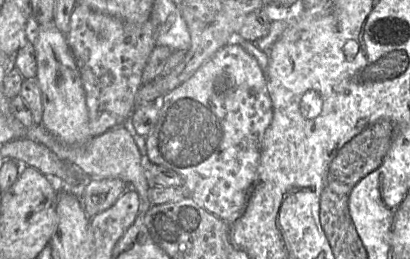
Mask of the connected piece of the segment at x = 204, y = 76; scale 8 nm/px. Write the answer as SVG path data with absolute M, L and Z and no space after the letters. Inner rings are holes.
M229 44L218 50L189 79L161 98L157 122L146 136L147 156L153 164L180 174L188 196L229 223L241 214L244 195L257 176L263 137L272 118L273 106L266 75L257 60L239 44Z

